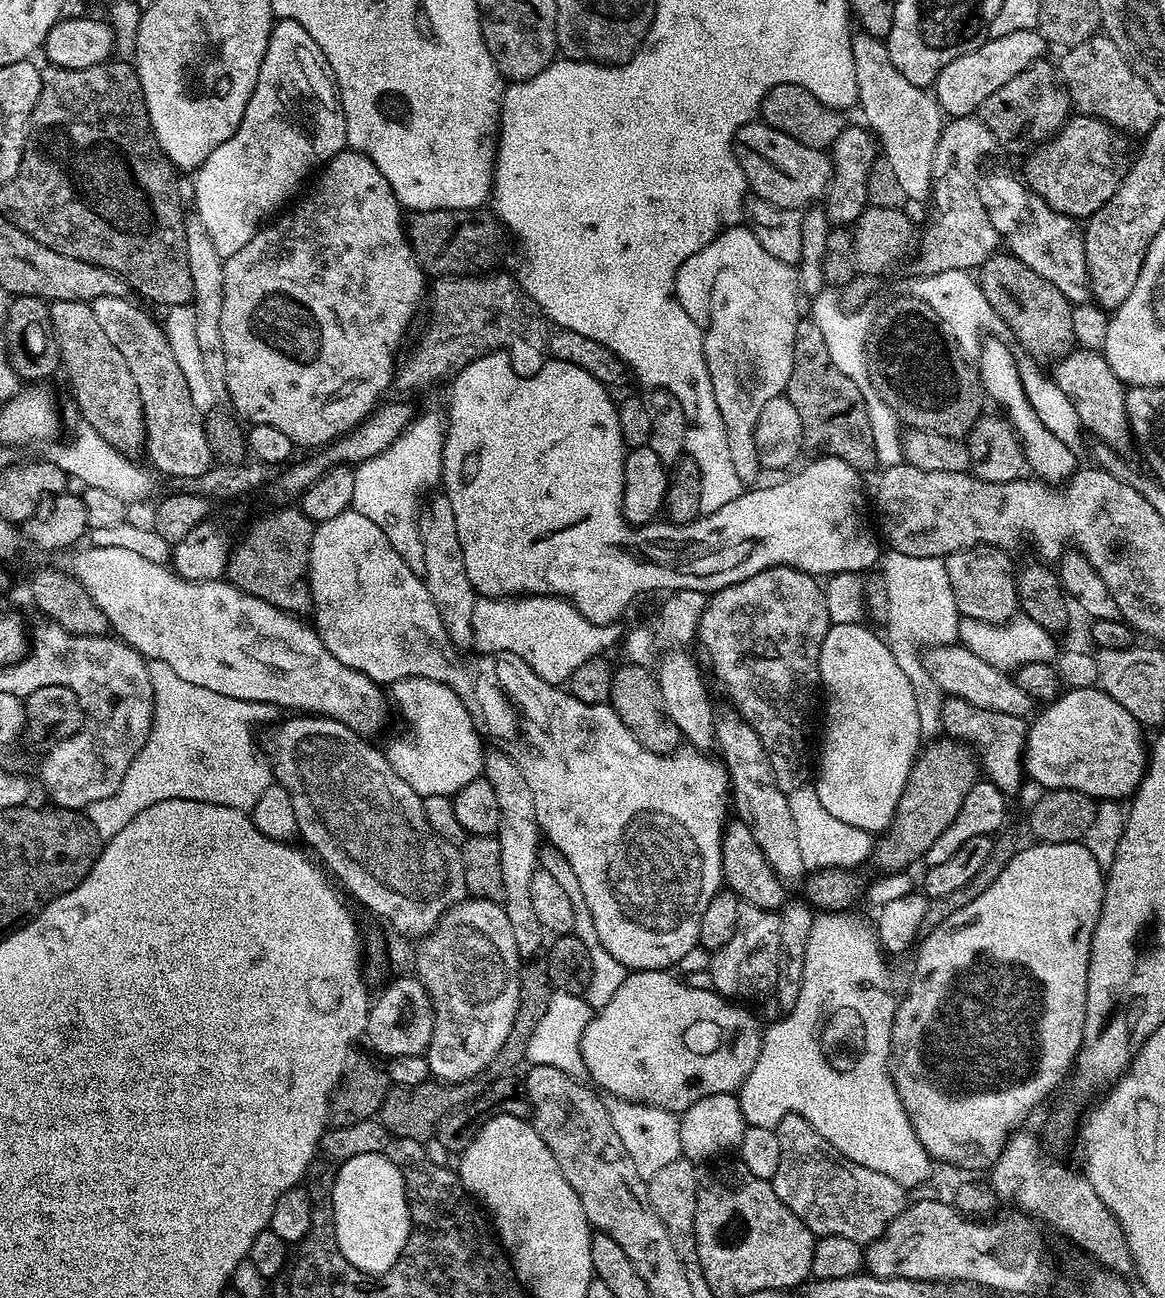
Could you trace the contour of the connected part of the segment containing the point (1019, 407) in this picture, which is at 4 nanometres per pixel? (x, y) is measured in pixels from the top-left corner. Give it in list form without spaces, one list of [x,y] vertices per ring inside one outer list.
[[[994,340],[989,348],[983,347],[977,359],[977,367],[980,374],[980,381],[984,388],[985,395],[1000,406],[1003,415],[1006,417],[1016,436],[1023,446],[1024,459],[1031,473],[1048,484],[1060,484],[1067,481],[1069,476],[1075,472],[1076,454],[1064,442],[1058,440],[1042,422],[1036,410],[1032,406],[1031,397],[1024,388],[1024,378],[1020,375],[1019,365],[1015,353],[1003,348],[1001,341]]]

